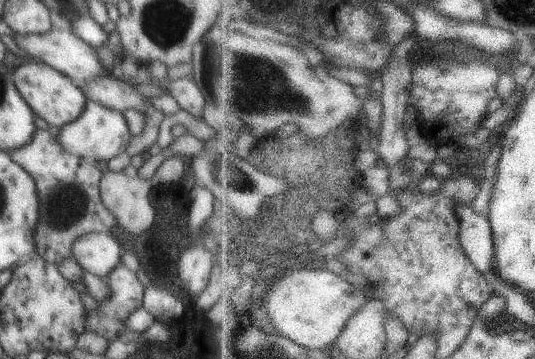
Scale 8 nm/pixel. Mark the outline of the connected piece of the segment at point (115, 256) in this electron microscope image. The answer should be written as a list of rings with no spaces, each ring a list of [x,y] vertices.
[[[96,232],[83,234],[73,242],[71,259],[76,260],[84,272],[105,277],[111,274],[113,266],[120,264],[122,253],[122,245],[114,234]]]

